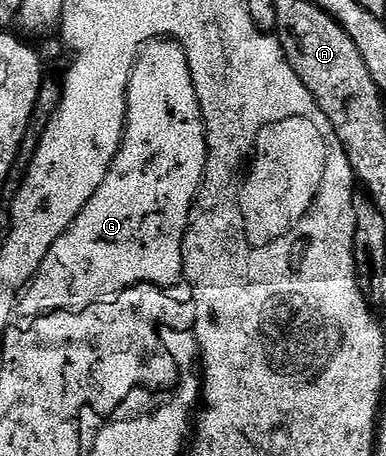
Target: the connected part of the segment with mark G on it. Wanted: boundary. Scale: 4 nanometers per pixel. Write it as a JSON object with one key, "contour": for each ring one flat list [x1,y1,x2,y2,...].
{"contour":[[156,38,148,40,138,49,135,57,135,68,131,71,129,86,127,87,127,127,123,130,123,140,119,143,119,153,115,155,115,161,111,169,105,174,101,182,99,196,91,200,91,208,87,212,77,214,79,224,55,244,55,252,47,256,47,264,43,264,43,272,39,272,39,280,31,286,31,292,27,292,27,300,23,300,23,312,32,313,56,309,61,312,67,305,84,305,104,294,117,295,122,291,121,285,132,281,152,281,156,286,168,282,179,282,184,279,183,274,183,235,187,232,187,224,191,221,191,207,195,205,195,196,203,187,203,171,207,161,207,127,201,114,201,106,197,102,197,90,193,86,193,78,189,70,189,62,183,47,170,38]]}

